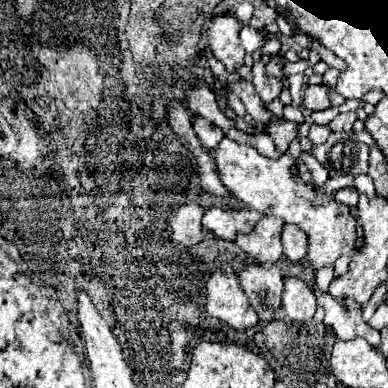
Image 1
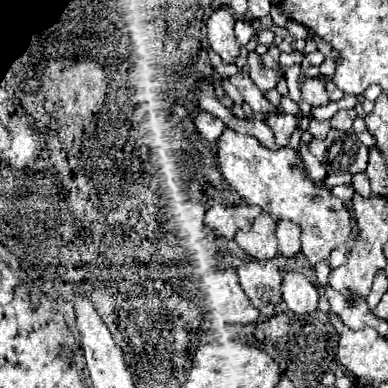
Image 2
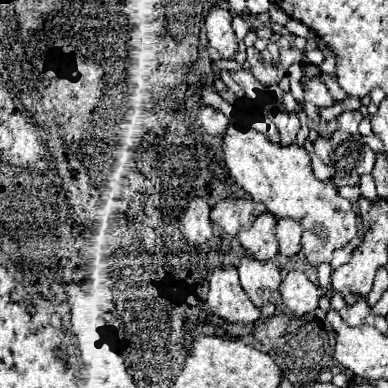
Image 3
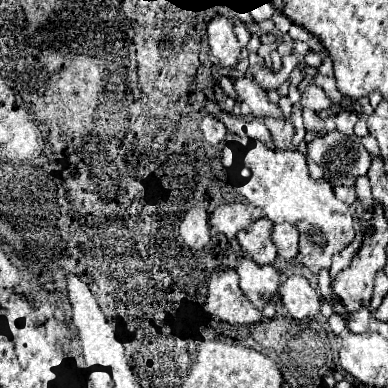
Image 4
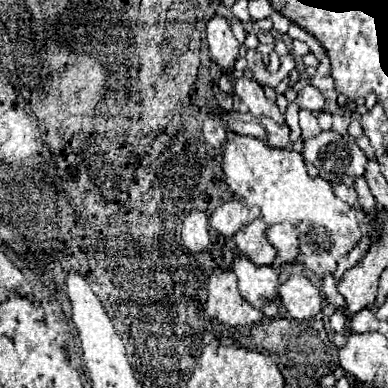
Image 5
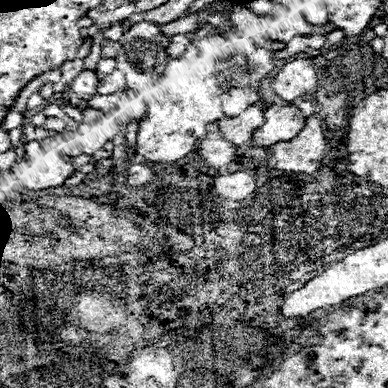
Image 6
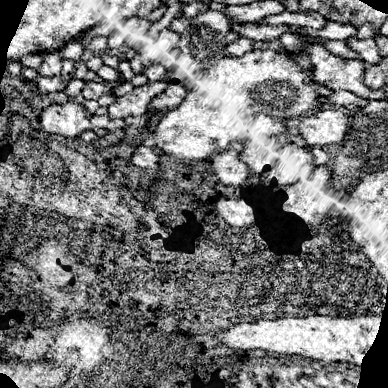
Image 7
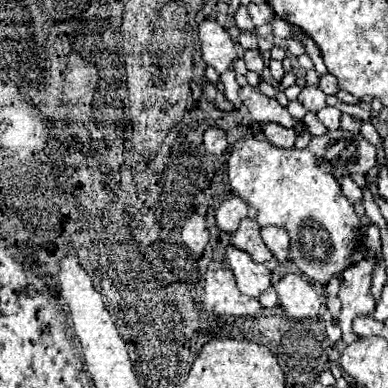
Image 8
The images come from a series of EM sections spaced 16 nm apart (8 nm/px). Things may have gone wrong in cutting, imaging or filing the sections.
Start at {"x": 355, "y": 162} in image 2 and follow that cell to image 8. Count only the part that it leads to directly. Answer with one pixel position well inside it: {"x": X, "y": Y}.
{"x": 340, "y": 152}

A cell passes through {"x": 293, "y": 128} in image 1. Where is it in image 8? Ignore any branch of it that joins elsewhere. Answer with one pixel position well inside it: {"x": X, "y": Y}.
{"x": 283, "y": 137}

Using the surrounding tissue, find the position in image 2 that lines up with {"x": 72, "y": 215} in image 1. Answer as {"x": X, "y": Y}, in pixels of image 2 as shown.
{"x": 72, "y": 220}

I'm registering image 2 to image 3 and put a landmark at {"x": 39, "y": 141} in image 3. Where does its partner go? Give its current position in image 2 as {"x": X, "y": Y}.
{"x": 38, "y": 142}

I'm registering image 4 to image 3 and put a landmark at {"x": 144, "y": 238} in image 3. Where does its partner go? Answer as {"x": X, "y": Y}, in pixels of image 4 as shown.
{"x": 138, "y": 244}

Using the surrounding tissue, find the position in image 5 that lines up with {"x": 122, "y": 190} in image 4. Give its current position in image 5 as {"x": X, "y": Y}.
{"x": 124, "y": 193}

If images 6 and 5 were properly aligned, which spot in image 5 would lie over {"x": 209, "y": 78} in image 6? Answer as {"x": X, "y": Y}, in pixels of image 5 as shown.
{"x": 305, "y": 213}

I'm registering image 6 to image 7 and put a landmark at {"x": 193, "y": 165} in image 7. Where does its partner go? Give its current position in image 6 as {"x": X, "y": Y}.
{"x": 183, "y": 162}

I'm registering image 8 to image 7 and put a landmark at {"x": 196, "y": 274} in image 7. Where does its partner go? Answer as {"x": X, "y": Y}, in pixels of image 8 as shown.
{"x": 123, "y": 218}

